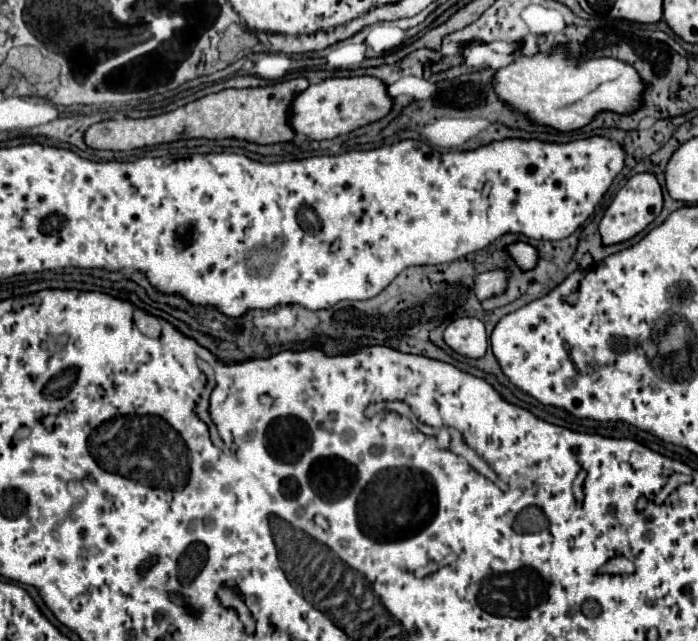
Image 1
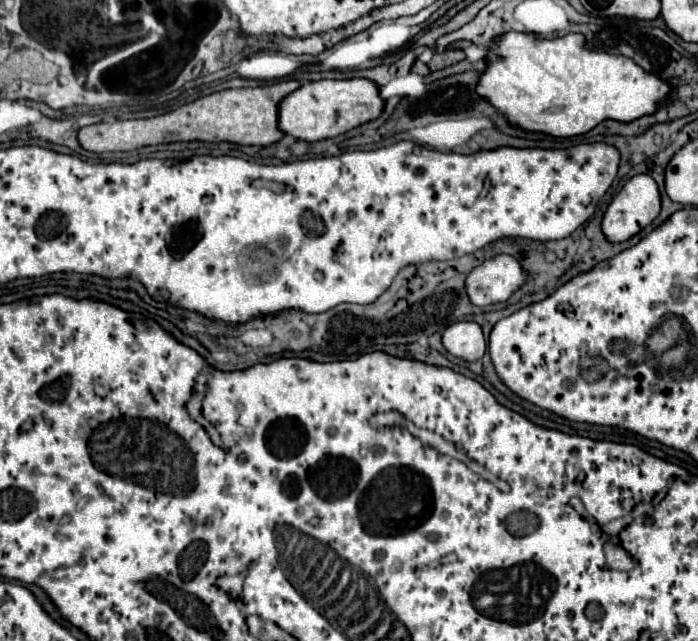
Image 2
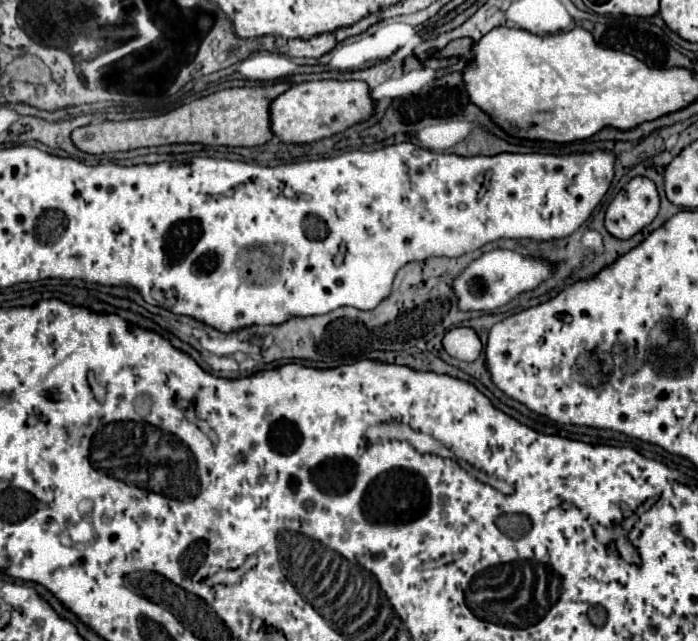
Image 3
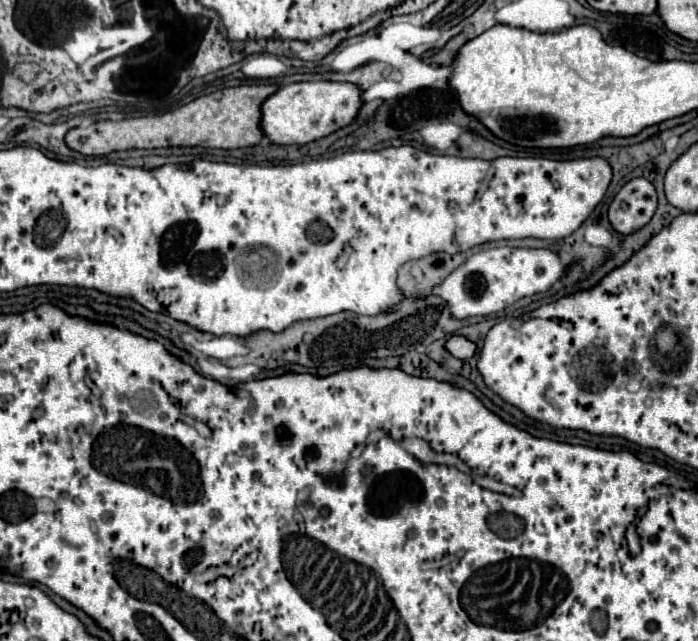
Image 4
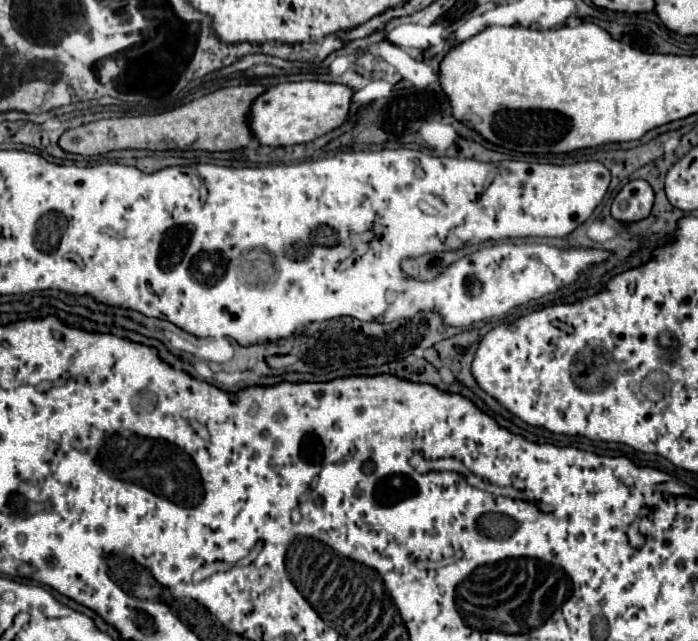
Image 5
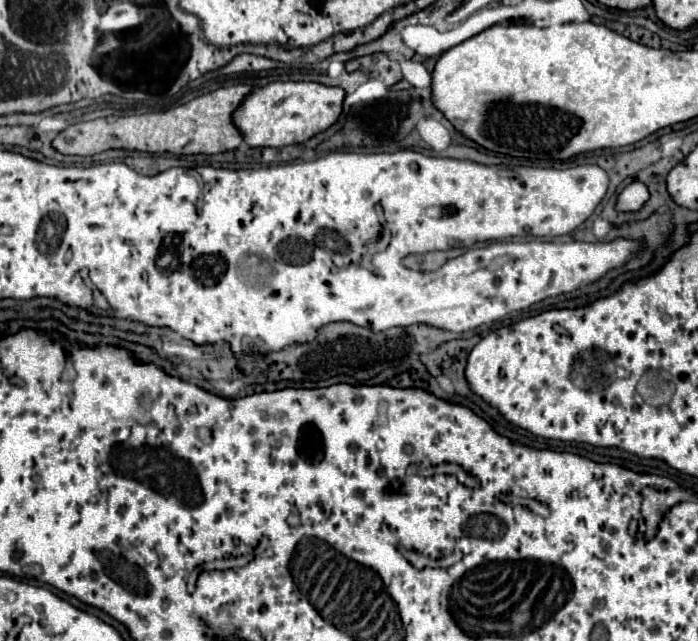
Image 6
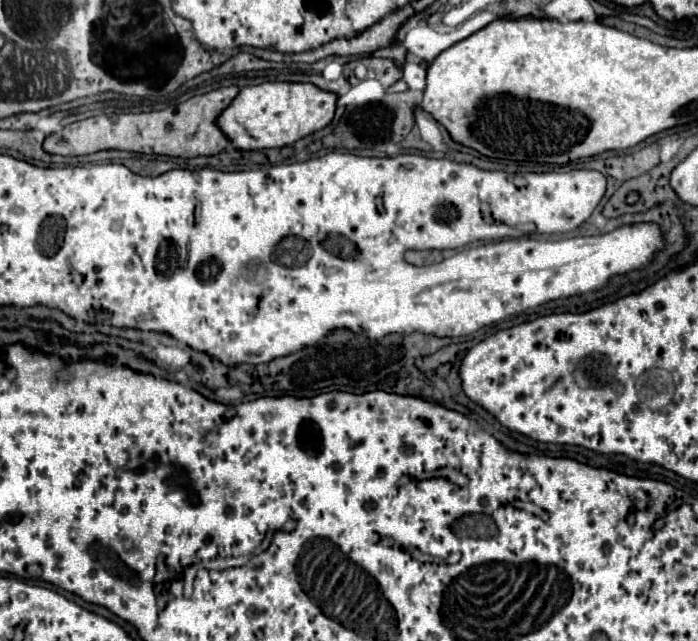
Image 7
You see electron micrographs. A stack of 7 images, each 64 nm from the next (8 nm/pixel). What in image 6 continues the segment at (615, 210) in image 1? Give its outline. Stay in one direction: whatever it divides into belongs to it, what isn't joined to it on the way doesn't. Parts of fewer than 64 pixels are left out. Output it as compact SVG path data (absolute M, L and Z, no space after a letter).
M632 182L630 186L624 188L624 192L618 198L616 208L618 210L640 210L644 206L644 202L648 200L648 190L642 182Z

